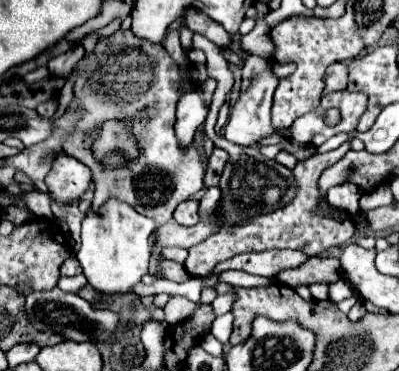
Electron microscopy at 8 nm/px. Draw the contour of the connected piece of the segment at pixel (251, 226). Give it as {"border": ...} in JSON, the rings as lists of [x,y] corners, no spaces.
{"border":[[[350,141],[342,143],[338,149],[334,149],[330,153],[312,155],[304,161],[298,161],[294,167],[294,177],[298,183],[296,201],[292,201],[290,205],[286,205],[284,209],[278,209],[274,213],[260,215],[252,221],[244,221],[244,223],[236,225],[234,229],[220,229],[206,241],[194,245],[186,259],[186,271],[192,277],[208,277],[220,261],[228,261],[236,255],[250,253],[250,251],[258,253],[258,251],[270,251],[270,249],[300,249],[310,257],[318,257],[318,255],[326,253],[330,247],[348,243],[352,239],[352,235],[356,233],[356,227],[350,219],[344,219],[344,217],[348,217],[346,211],[336,209],[324,201],[324,217],[316,213],[316,209],[322,209],[320,191],[316,189],[316,181],[318,181],[320,173],[326,167],[330,167],[332,163],[336,163],[338,159],[342,159],[348,151],[350,151]]]}

